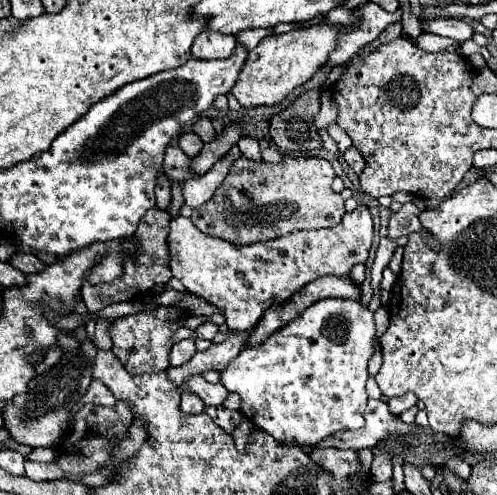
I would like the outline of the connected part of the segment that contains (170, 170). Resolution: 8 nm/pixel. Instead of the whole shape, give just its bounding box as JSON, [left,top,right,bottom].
[163,145,197,183]

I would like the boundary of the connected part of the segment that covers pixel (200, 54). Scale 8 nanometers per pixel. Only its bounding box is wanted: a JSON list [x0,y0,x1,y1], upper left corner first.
[191,31,237,59]

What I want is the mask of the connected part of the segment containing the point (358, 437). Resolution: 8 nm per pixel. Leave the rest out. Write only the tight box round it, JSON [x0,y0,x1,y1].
[317,399,417,449]

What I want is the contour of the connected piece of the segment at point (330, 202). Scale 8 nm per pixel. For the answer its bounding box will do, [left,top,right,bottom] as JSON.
[191,157,345,245]

